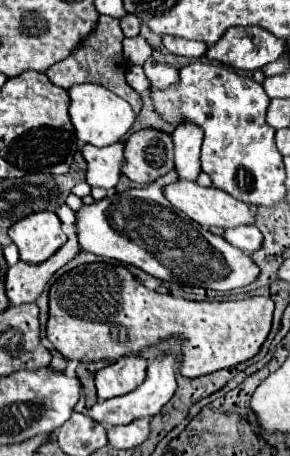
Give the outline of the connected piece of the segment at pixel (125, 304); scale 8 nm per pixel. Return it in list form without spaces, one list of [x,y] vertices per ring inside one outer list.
[[[87,263],[63,273],[49,289],[49,319],[47,339],[67,359],[99,361],[117,359],[123,355],[139,353],[143,347],[155,343],[161,337],[175,335],[183,341],[181,351],[181,375],[201,377],[223,367],[235,367],[251,359],[263,345],[271,331],[273,301],[269,297],[247,297],[239,301],[187,301],[171,295],[161,295],[135,281],[135,277],[123,265]]]

